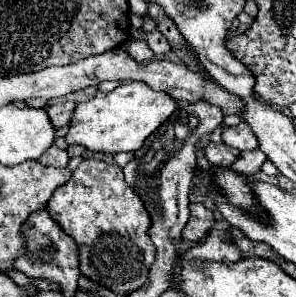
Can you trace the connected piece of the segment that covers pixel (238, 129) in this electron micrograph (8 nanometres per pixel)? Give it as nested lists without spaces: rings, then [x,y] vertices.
[[[240,122],[238,126],[230,126],[230,128],[226,126],[224,132],[222,132],[222,140],[224,140],[224,144],[238,148],[242,152],[258,148],[258,140],[256,140],[256,136],[252,134],[252,130],[246,122]]]

